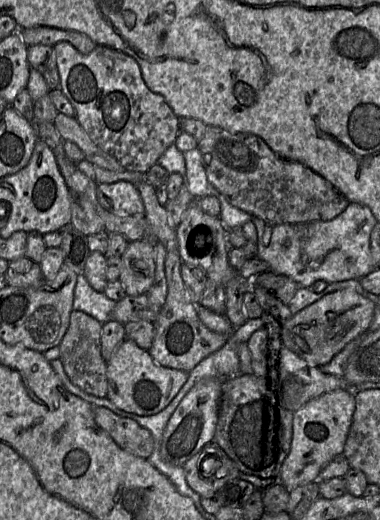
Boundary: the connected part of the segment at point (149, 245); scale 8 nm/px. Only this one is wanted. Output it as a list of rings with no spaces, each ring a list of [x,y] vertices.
[[[150,240],[130,241],[120,256],[121,267],[118,280],[125,294],[146,294],[154,282],[154,242]]]

